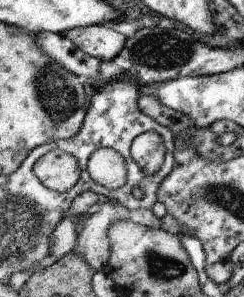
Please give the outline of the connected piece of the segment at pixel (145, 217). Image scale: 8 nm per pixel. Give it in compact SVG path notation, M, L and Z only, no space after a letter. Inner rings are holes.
M120 203L118 206L104 204L82 224L82 232L78 234L73 249L74 254L86 260L88 268L92 268L95 273L105 270L110 258L110 241L106 236L108 228L118 220L127 219L150 228L160 226L160 218L152 210L132 210Z

